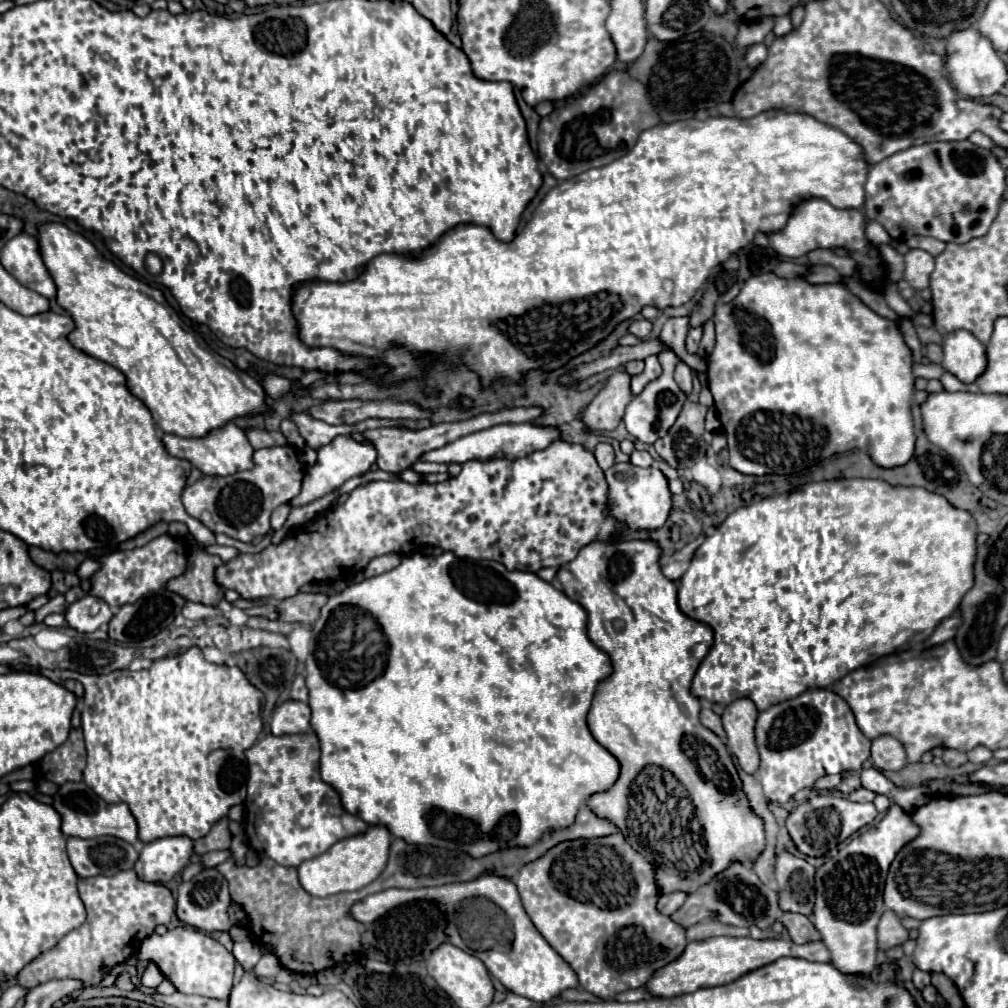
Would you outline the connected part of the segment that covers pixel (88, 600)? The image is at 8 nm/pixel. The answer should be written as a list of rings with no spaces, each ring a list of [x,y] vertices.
[[[86,594],[84,598],[80,598],[80,600],[76,600],[74,604],[70,604],[70,606],[66,608],[66,612],[64,612],[66,624],[68,624],[70,628],[78,630],[78,632],[94,632],[94,630],[98,630],[102,624],[110,622],[112,610],[110,610],[108,604],[104,604],[104,602],[102,602],[102,608],[100,608],[98,616],[90,616],[90,614],[88,614],[88,610],[90,610],[90,606],[92,606],[94,602],[102,602],[102,600],[98,600],[98,598],[92,596],[92,594]]]

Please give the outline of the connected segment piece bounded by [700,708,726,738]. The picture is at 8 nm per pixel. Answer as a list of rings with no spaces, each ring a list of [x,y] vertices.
[[[702,708],[702,710],[700,710],[700,722],[702,722],[708,730],[712,730],[716,736],[720,736],[720,738],[726,736],[726,734],[724,734],[724,728],[722,728],[720,716],[716,716],[710,708]]]

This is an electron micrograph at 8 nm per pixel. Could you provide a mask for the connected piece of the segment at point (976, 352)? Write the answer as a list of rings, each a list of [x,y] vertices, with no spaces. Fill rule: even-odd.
[[[952,332],[944,338],[942,368],[964,384],[974,384],[988,368],[986,346],[970,332]]]

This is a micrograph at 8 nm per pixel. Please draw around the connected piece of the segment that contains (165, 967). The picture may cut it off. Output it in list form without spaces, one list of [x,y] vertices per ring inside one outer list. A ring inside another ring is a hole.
[[[174,928],[168,930],[164,936],[150,934],[134,956],[138,958],[138,962],[154,962],[166,976],[166,980],[170,980],[182,994],[226,1000],[232,990],[236,958],[218,940],[196,928]]]

